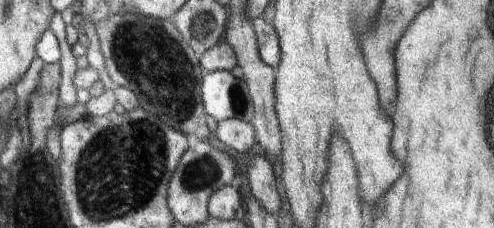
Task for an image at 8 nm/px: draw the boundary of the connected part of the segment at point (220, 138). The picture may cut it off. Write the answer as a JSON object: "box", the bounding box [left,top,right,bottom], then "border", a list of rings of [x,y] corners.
{"box":[214,119,257,155],"border":[[[239,119],[221,120],[214,131],[214,139],[223,147],[229,146],[233,153],[240,155],[251,151],[257,145],[254,126]]]}

